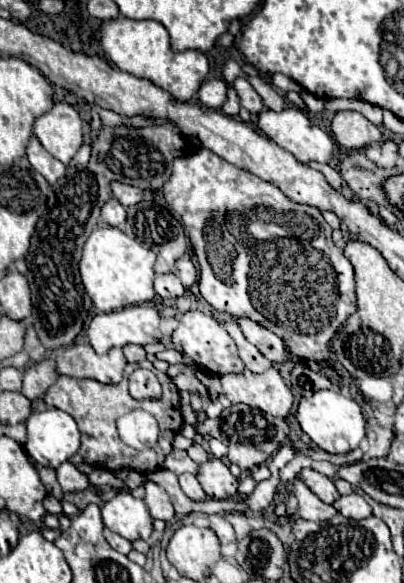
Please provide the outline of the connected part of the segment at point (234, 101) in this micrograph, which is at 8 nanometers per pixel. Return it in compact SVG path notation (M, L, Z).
M230 88L230 90L228 90L228 100L224 102L222 112L224 112L224 114L228 114L228 116L236 116L236 114L238 114L238 110L240 110L240 98L238 98L236 90L234 90L234 88Z

